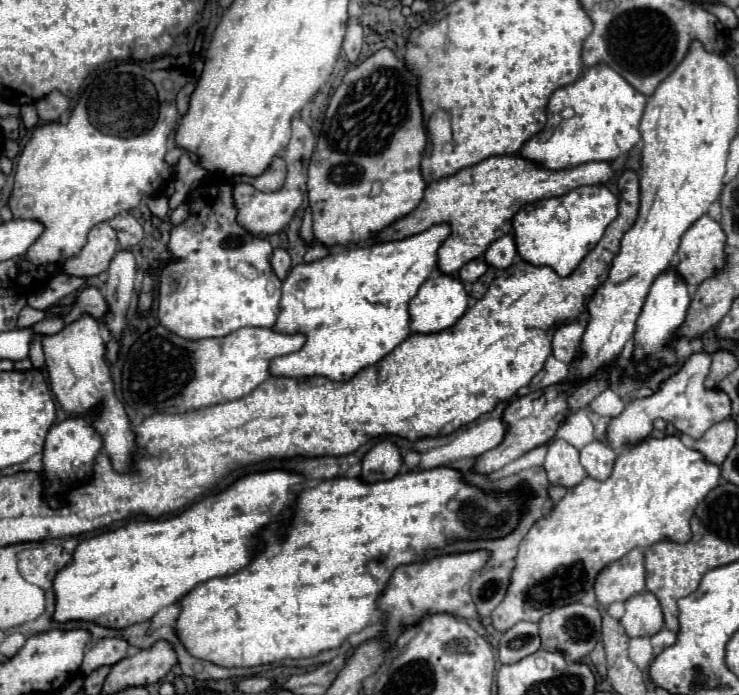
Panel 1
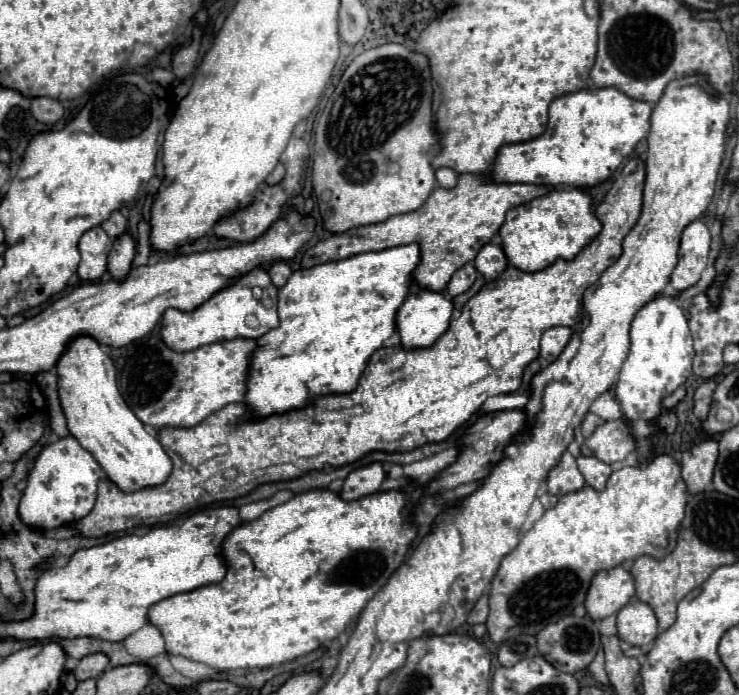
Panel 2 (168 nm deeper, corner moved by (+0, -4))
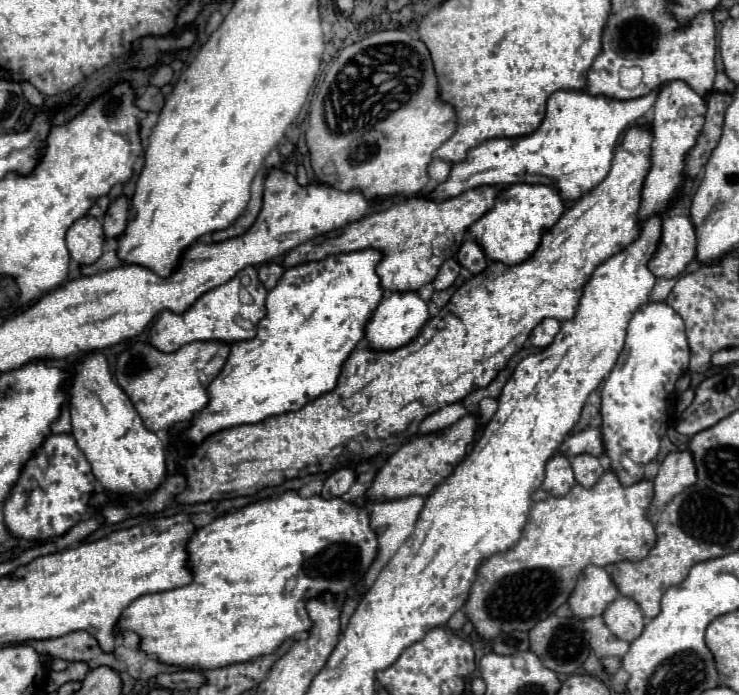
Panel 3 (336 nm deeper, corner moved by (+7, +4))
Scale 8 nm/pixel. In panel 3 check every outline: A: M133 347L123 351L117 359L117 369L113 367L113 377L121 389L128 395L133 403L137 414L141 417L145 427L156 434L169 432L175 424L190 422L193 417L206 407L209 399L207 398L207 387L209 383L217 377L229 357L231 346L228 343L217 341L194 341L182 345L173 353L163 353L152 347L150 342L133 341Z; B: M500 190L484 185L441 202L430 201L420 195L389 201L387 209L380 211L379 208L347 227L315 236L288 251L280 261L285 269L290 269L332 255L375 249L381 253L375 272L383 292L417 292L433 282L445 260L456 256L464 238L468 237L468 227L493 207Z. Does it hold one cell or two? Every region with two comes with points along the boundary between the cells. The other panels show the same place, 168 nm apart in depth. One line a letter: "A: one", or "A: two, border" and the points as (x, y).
A: one
B: one

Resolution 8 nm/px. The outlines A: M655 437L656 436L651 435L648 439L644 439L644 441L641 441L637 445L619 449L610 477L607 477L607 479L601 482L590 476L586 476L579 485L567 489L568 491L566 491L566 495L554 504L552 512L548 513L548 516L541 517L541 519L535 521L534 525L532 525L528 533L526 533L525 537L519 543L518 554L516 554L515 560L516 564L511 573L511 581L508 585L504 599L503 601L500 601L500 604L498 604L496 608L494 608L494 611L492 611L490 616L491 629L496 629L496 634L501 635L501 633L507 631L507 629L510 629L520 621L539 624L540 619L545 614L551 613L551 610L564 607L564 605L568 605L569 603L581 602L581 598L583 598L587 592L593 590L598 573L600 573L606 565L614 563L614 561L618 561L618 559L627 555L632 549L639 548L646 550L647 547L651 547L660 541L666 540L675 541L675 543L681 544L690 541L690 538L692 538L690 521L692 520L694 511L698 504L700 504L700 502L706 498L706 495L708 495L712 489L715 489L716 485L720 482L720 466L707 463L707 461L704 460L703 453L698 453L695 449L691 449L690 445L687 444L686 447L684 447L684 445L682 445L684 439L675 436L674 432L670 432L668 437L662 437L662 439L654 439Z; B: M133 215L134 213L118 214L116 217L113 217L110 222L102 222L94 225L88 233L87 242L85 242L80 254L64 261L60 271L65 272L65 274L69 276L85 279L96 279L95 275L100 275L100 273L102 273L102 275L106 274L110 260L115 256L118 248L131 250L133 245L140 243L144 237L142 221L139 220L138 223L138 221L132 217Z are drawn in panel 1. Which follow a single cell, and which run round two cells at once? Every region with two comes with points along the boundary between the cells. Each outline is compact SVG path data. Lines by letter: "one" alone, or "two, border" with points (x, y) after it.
A: one
B: two, border (109, 222), (117, 236), (119, 247)

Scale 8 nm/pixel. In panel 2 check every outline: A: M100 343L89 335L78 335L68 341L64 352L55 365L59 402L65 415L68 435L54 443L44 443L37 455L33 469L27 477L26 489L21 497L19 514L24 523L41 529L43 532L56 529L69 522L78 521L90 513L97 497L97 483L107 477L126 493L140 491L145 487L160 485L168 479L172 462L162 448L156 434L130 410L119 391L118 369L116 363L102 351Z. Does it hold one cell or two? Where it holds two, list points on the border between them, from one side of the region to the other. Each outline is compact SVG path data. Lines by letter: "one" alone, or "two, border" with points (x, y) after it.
A: two, border (69, 434), (92, 455), (100, 465), (104, 476)

